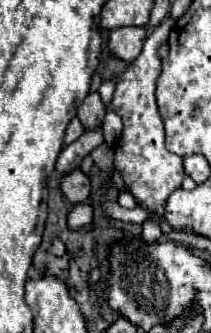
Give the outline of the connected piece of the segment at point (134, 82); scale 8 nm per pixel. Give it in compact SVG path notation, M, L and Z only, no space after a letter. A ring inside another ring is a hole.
M166 16L166 20L154 28L154 32L144 42L140 56L136 60L132 60L128 70L122 74L122 78L116 86L114 98L110 102L110 108L124 122L122 138L119 138L114 150L115 169L120 172L128 192L136 198L137 202L154 210L156 214L164 214L164 204L166 204L168 196L176 188L180 188L180 184L186 176L182 158L168 152L164 146L164 124L158 114L158 106L156 106L156 98L154 98L156 80L162 72L162 60L158 58L158 48L162 42L168 40L172 26L174 26L174 20L170 16ZM148 150L150 150L152 158L148 158Z

